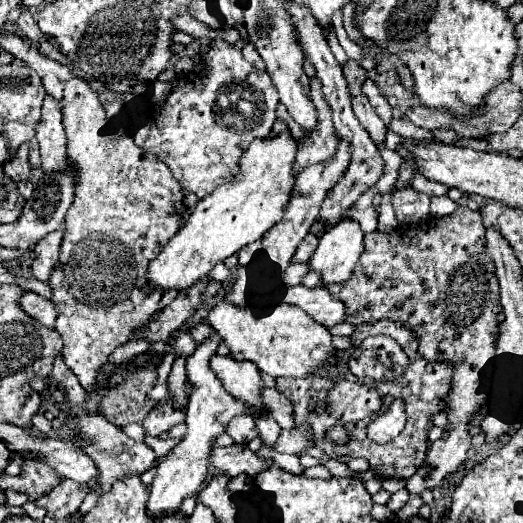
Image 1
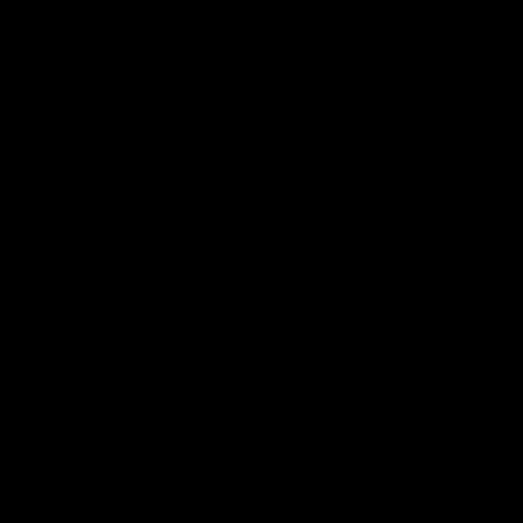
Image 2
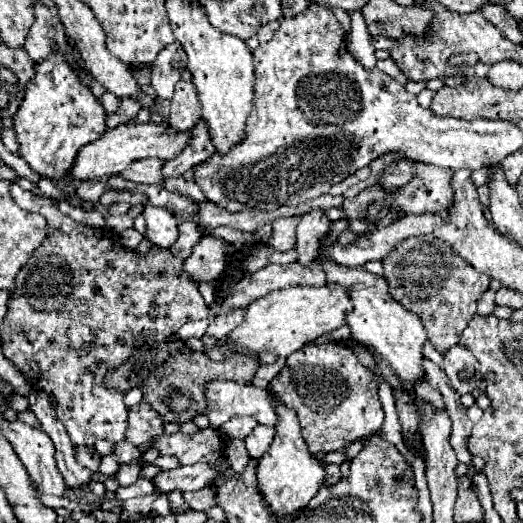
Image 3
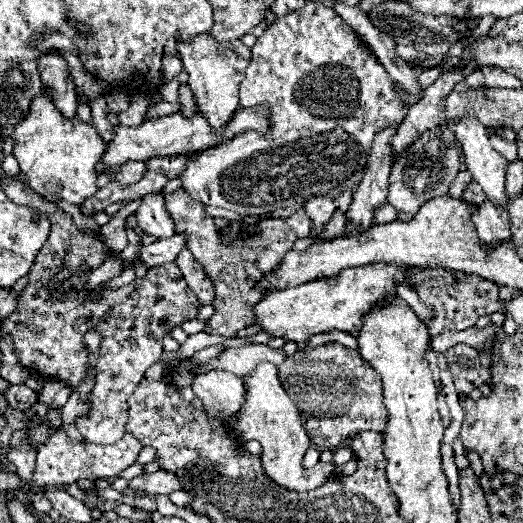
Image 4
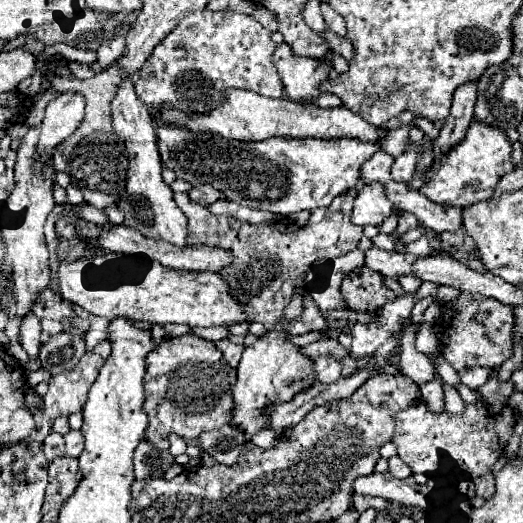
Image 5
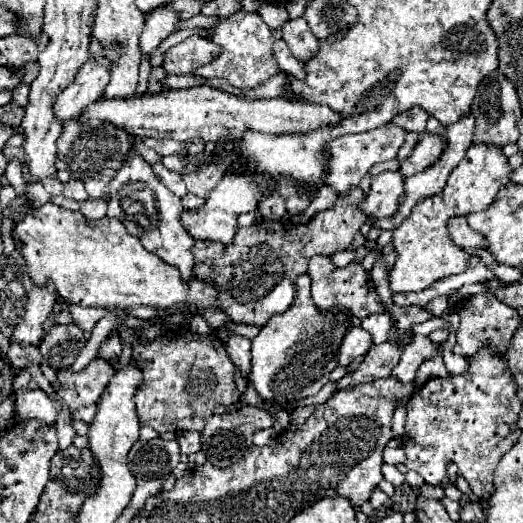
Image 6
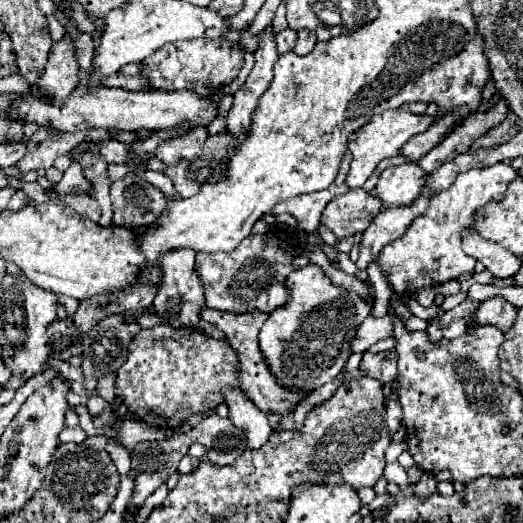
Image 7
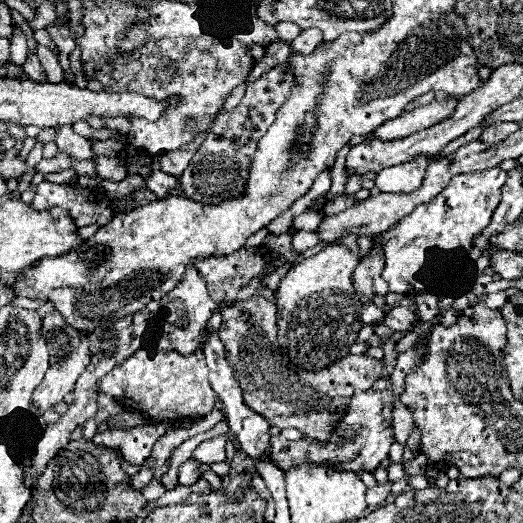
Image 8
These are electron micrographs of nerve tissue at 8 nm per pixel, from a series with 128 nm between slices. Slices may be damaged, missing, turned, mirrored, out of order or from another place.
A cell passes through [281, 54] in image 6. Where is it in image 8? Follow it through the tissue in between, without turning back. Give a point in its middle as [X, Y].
[288, 32]

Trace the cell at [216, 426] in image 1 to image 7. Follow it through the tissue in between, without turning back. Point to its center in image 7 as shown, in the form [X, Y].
[373, 330]

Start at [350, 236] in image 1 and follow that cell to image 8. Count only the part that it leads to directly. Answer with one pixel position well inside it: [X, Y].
[404, 179]

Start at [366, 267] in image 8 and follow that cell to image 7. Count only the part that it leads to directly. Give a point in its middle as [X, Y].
[390, 224]

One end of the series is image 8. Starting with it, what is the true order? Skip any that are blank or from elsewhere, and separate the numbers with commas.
8, 7, 6, 5, 4, 3, 1

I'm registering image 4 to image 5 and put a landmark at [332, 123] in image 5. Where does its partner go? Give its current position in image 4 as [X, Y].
[190, 123]

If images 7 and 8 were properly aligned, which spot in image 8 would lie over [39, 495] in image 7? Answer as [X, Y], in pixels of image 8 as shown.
[39, 495]

